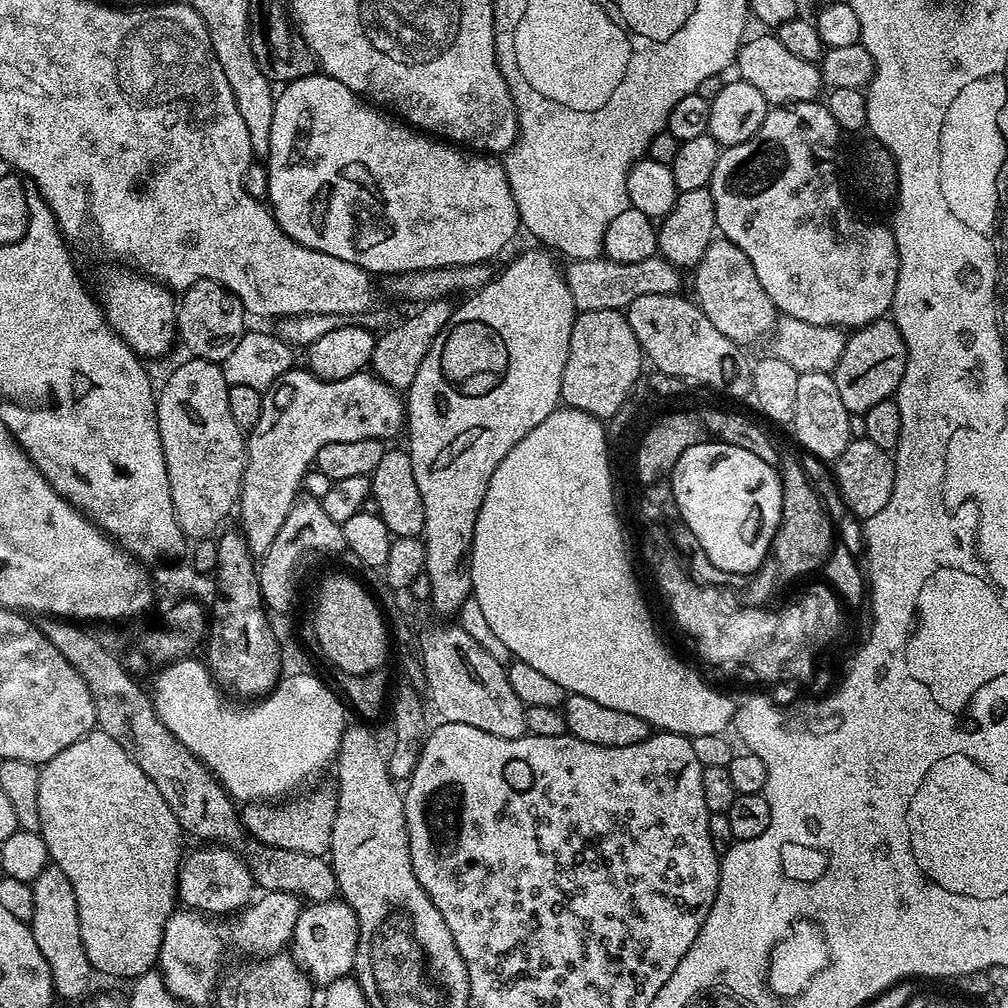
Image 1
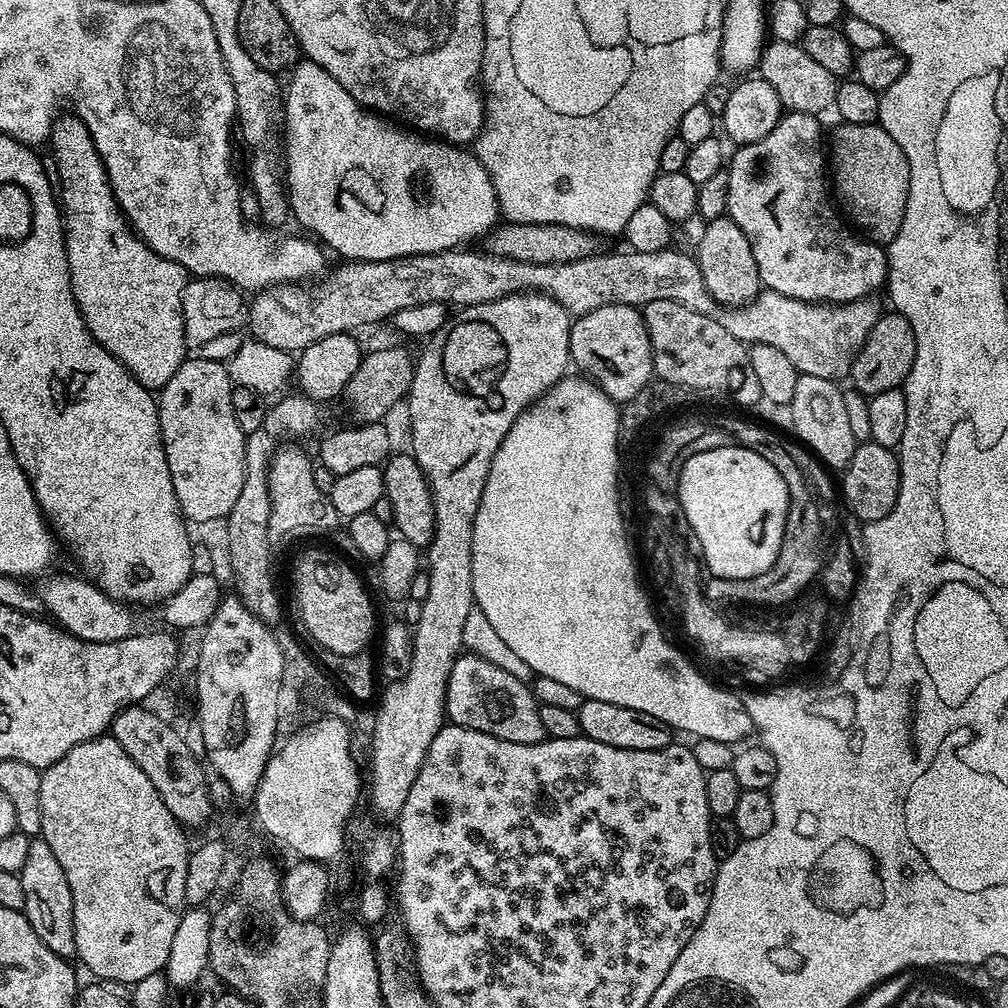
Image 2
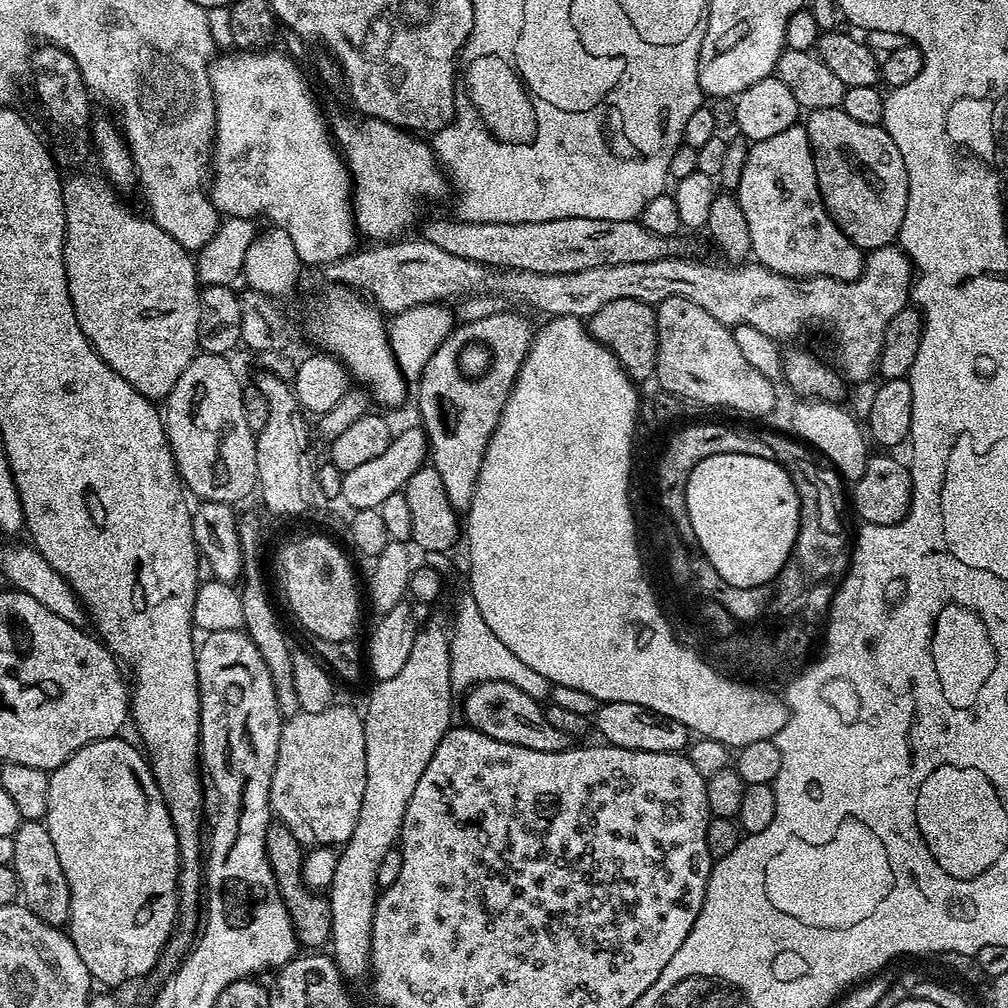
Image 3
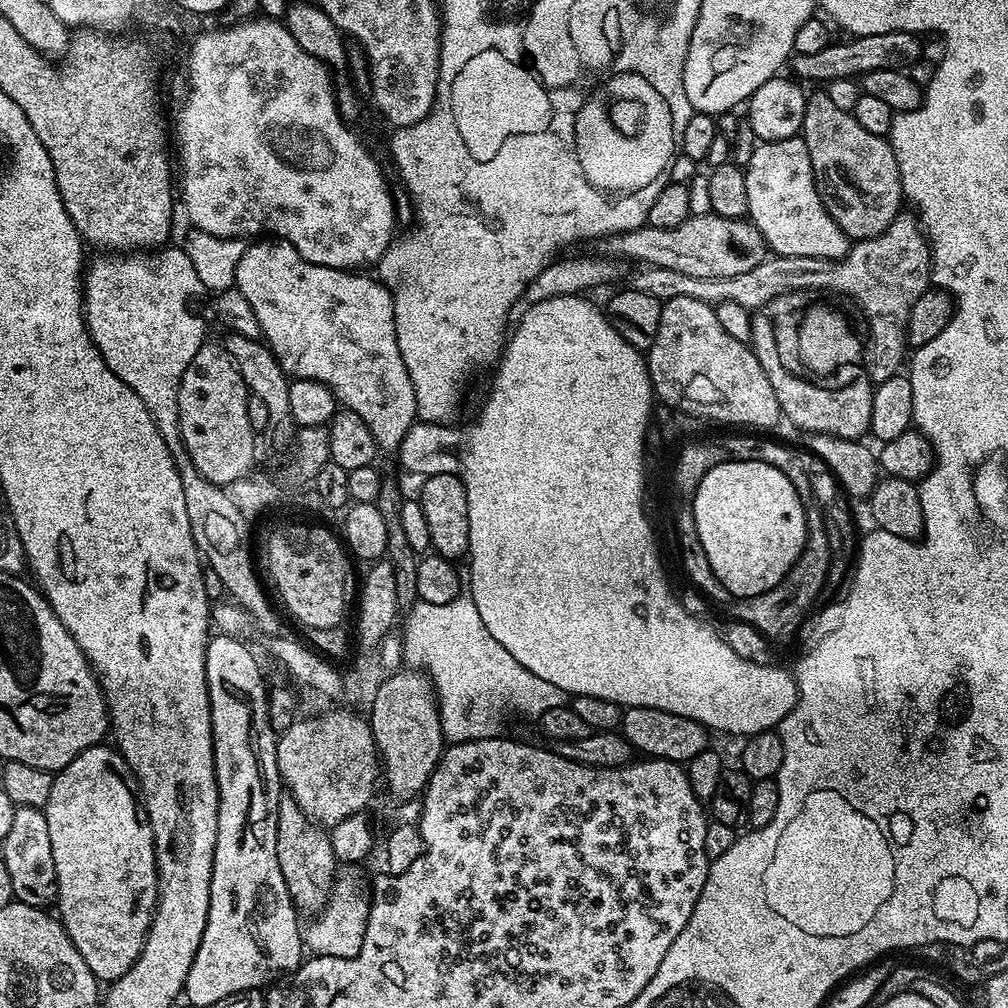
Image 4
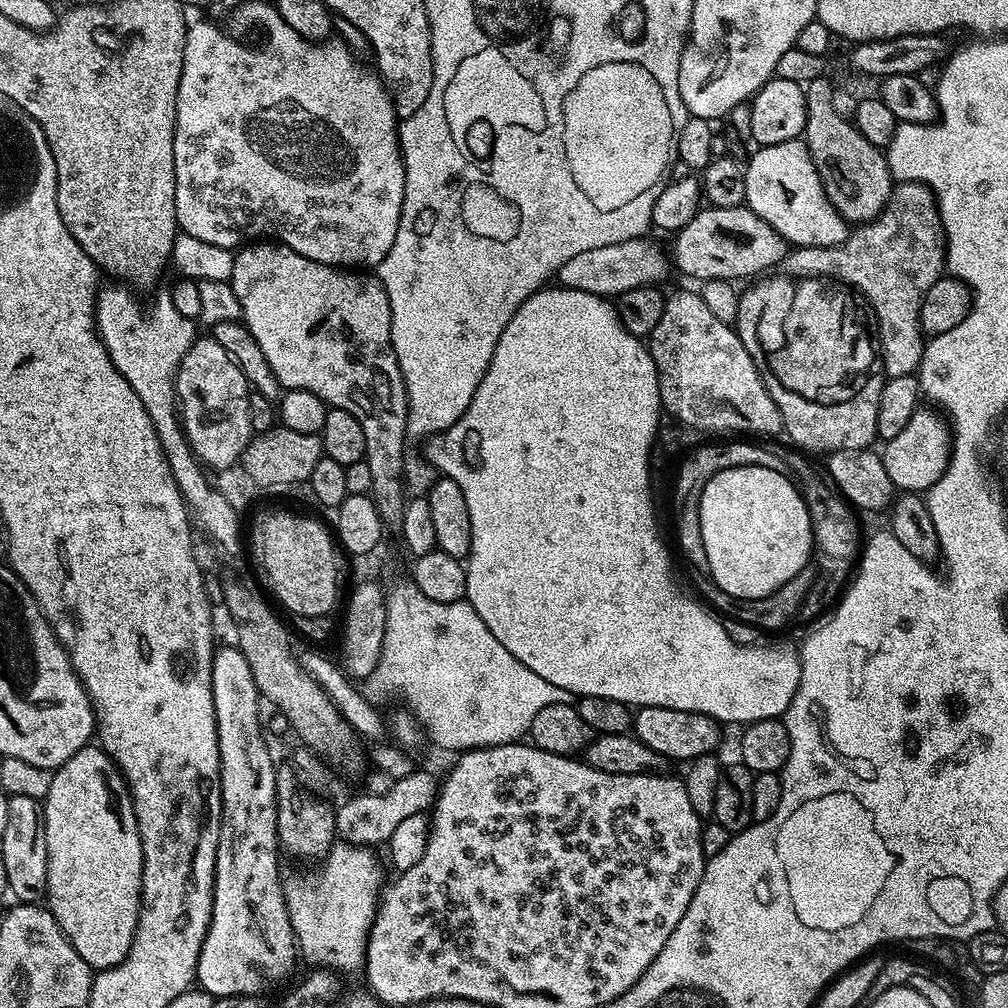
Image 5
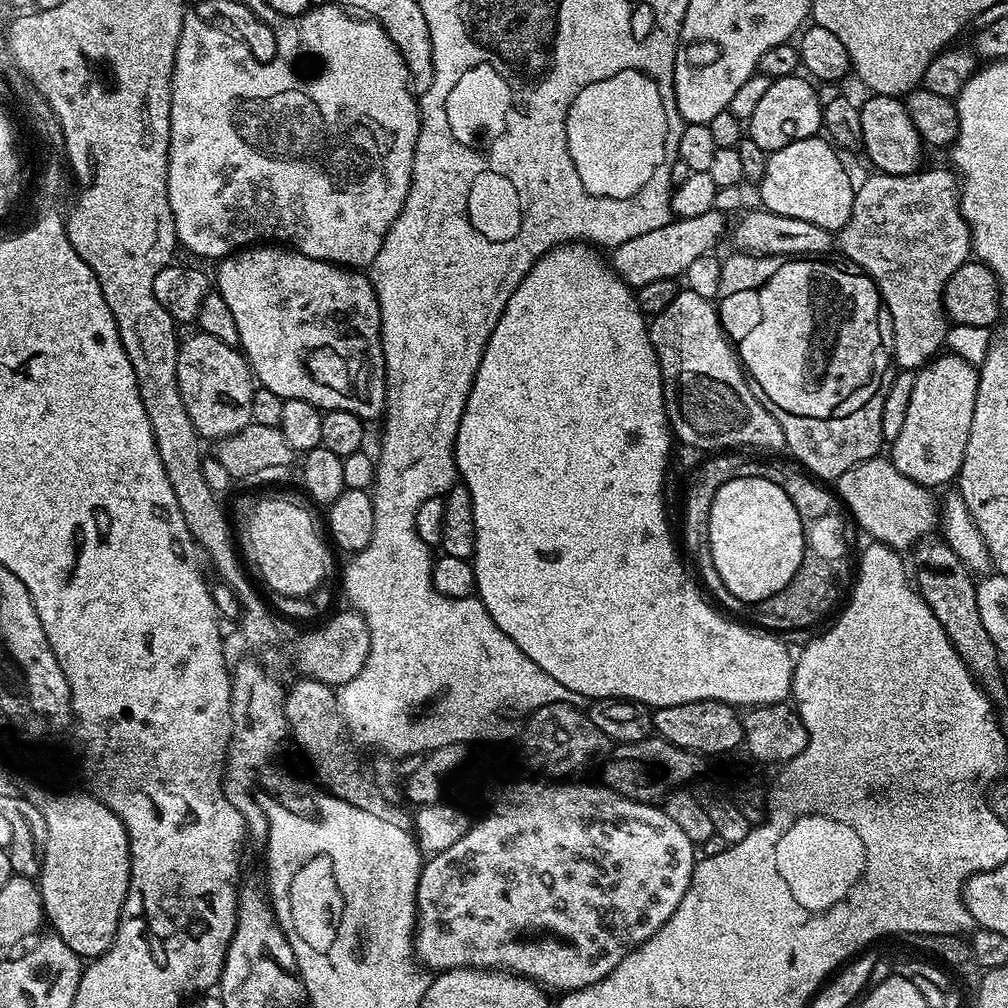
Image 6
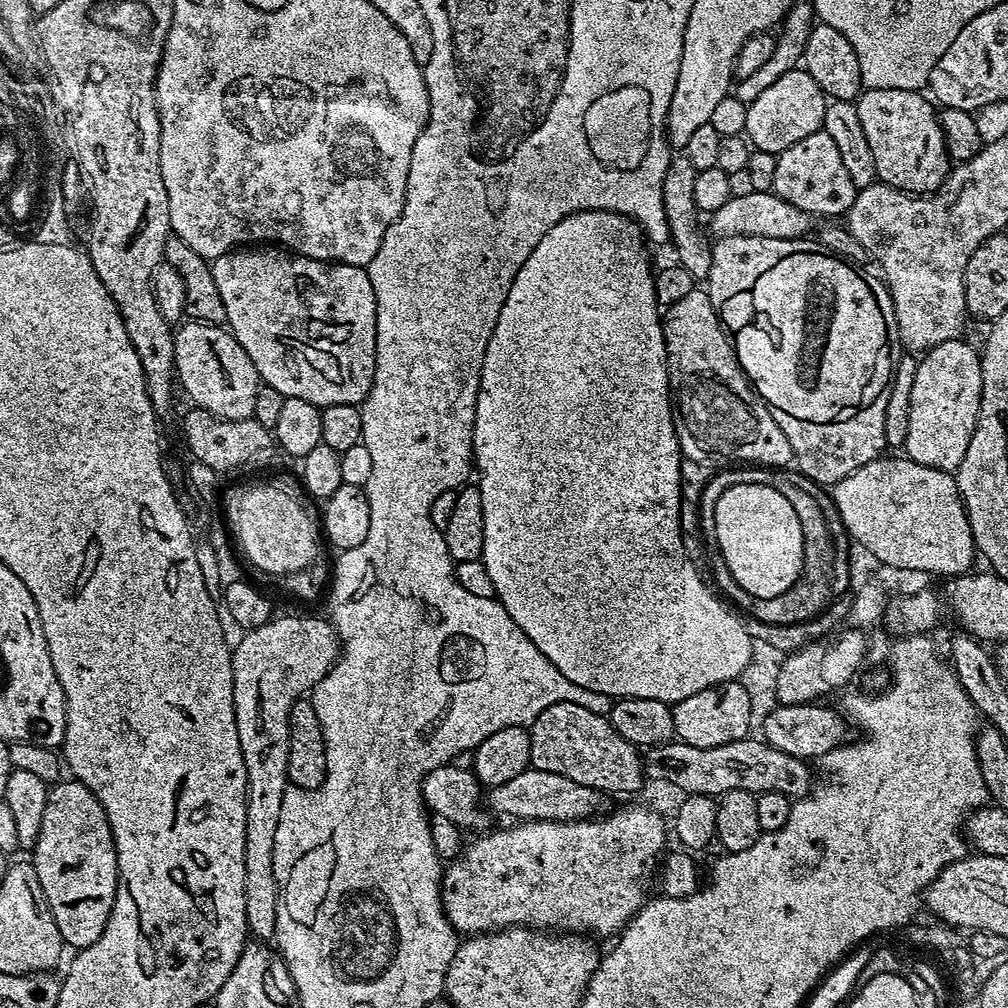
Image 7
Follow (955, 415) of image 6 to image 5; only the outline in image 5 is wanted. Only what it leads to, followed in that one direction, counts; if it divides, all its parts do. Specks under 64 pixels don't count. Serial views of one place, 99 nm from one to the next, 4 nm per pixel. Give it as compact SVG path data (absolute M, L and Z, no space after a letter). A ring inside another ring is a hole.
M920 408L898 437L885 443L886 450L882 452L881 460L895 489L922 494L929 491L947 471L953 447L954 438L949 423L947 426L945 420L936 413Z

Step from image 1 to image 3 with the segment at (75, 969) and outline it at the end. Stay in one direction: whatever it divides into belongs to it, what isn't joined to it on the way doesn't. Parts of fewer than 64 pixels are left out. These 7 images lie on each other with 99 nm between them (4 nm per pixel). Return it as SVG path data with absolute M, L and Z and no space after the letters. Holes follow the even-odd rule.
M25 820L11 837L14 842L11 866L20 883L20 896L24 907L29 908L35 916L42 918L42 922L50 926L60 928L67 925L70 914L70 886L66 882L66 874L62 874L62 866L58 863L58 854L54 851L54 841L50 839L47 824L39 820Z

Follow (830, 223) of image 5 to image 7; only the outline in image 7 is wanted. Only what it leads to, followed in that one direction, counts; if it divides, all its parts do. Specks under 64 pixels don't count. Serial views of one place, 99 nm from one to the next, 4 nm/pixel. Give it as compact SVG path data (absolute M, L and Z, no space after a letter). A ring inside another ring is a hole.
M822 130L809 134L802 138L802 142L794 142L794 146L779 152L776 160L771 191L790 202L790 206L798 206L798 210L813 218L843 217L850 210L858 190L854 182L850 182L850 174L838 155L838 145L834 143L834 138L830 138L830 134Z

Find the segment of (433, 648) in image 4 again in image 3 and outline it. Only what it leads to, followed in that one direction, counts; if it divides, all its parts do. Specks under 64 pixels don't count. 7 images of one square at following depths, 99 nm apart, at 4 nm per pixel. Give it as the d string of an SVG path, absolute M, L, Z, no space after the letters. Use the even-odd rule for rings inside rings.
M471 594L464 597L456 604L456 621L450 624L450 654L452 655L452 686L453 689L469 690L477 684L490 683L497 680L500 683L510 683L516 686L530 698L539 702L549 699L550 685L548 679L538 670L530 670L522 658L518 658L490 630L486 618L482 618L482 610L478 610L478 602L474 602Z

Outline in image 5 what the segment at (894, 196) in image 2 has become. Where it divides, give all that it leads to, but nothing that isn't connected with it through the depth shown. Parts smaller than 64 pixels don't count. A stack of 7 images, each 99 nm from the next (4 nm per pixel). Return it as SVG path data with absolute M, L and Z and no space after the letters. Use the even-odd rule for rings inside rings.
M827 75L819 76L804 88L808 118L802 139L817 161L817 167L823 175L833 203L843 213L845 220L859 226L875 219L877 213L884 208L894 181L888 168L887 155L881 149L875 148L858 131L855 123L834 110L834 85L828 79Z

